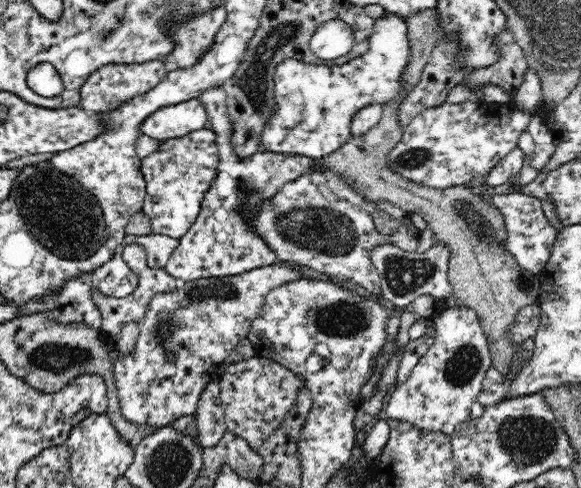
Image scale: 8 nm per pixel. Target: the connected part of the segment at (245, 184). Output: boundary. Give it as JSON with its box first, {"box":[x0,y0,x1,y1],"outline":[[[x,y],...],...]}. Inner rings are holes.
{"box":[164,88,314,284],"outline":[[[216,88],[204,90],[198,98],[205,105],[210,125],[212,125],[211,129],[216,134],[219,165],[218,173],[212,186],[210,186],[210,190],[206,193],[206,197],[204,197],[202,209],[198,214],[197,220],[190,227],[190,231],[180,238],[180,245],[172,252],[164,267],[166,272],[181,282],[181,284],[200,278],[210,279],[240,275],[244,272],[276,263],[278,261],[277,253],[254,230],[251,219],[257,214],[257,211],[262,209],[262,205],[266,201],[270,201],[282,191],[282,187],[286,183],[292,183],[292,181],[299,179],[300,175],[310,174],[314,169],[313,158],[305,155],[274,153],[273,151],[262,150],[261,153],[256,153],[248,158],[240,157],[234,151],[231,140],[233,125],[228,113],[227,97],[224,91]]]}

